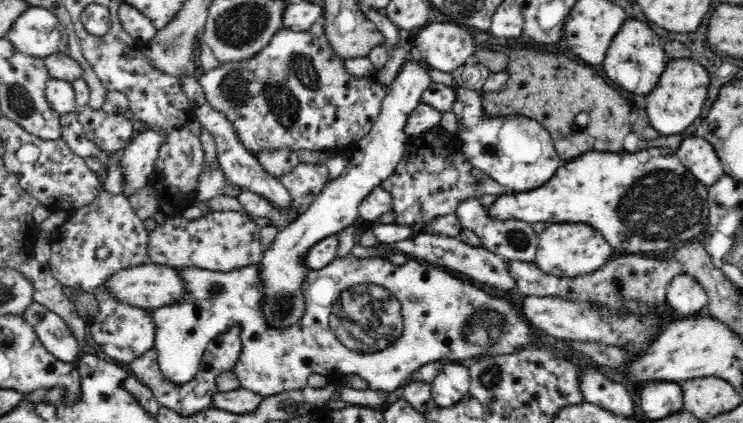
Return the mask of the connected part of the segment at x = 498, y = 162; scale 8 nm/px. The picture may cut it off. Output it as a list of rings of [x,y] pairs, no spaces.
[[[454,86],[452,112],[459,120],[457,142],[465,157],[510,192],[526,192],[546,184],[565,163],[555,149],[548,130],[525,116],[484,117],[480,92]]]

